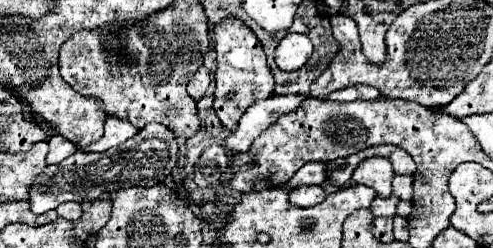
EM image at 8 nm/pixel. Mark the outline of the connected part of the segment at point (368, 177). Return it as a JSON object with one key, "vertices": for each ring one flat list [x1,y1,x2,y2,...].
{"vertices":[[384,157,366,159,352,173,352,181,376,189,378,197,390,197,390,193,392,193,392,179,394,179,392,165]]}

